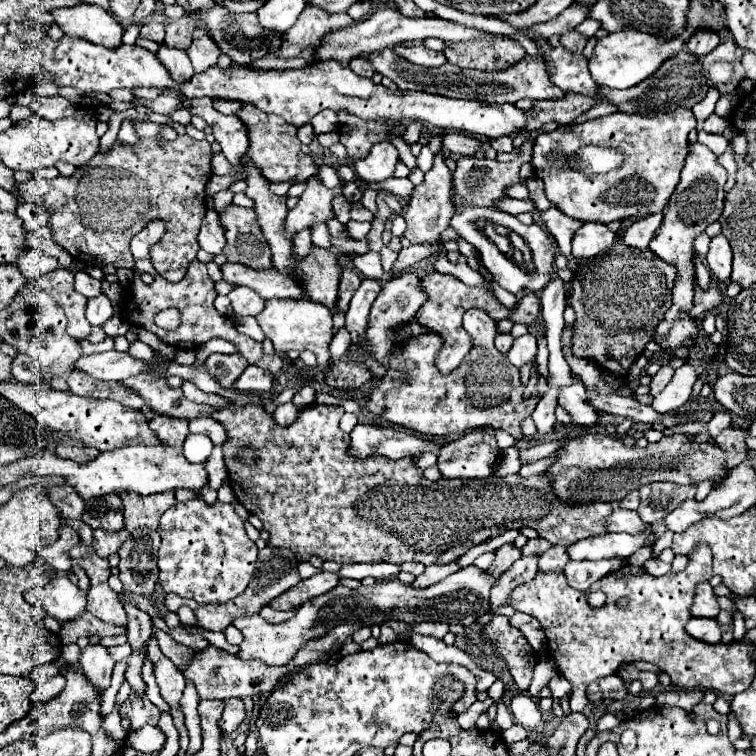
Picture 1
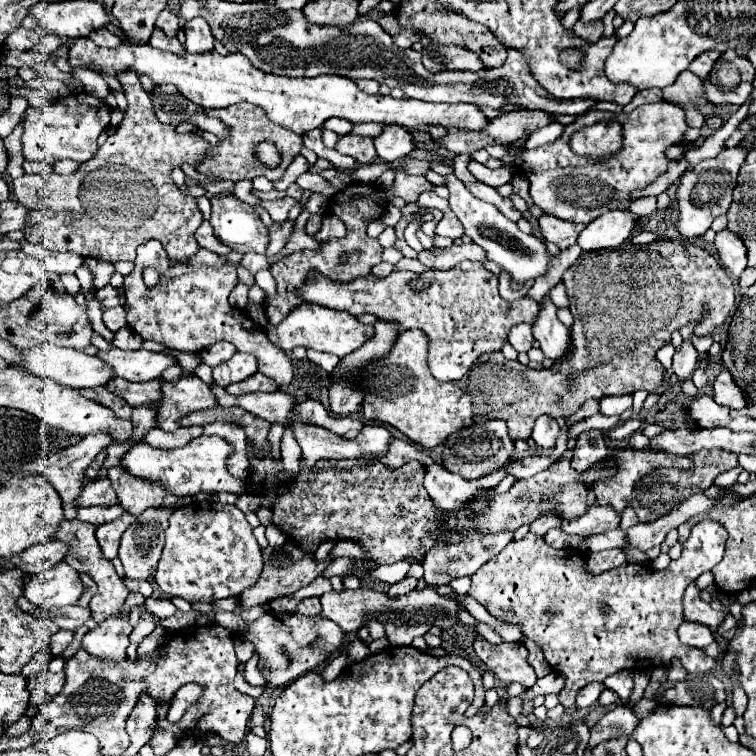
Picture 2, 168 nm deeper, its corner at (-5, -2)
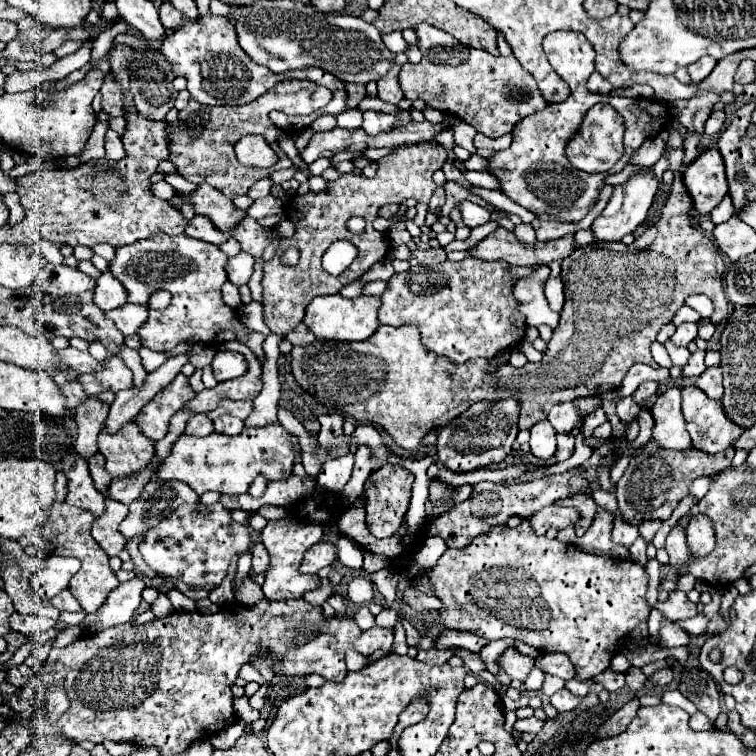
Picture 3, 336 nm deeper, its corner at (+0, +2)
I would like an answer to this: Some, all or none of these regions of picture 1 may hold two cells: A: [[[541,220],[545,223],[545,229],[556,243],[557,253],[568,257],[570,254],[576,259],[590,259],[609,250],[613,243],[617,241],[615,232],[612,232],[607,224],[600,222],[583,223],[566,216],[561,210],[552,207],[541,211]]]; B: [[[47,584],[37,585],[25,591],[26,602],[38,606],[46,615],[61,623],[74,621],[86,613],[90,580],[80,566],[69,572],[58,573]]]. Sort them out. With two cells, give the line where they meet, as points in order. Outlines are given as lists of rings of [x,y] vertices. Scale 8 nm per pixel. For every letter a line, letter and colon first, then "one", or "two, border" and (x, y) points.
A: two, border (584, 223), (572, 236), (572, 254)
B: two, border (66, 573), (75, 584), (86, 593)

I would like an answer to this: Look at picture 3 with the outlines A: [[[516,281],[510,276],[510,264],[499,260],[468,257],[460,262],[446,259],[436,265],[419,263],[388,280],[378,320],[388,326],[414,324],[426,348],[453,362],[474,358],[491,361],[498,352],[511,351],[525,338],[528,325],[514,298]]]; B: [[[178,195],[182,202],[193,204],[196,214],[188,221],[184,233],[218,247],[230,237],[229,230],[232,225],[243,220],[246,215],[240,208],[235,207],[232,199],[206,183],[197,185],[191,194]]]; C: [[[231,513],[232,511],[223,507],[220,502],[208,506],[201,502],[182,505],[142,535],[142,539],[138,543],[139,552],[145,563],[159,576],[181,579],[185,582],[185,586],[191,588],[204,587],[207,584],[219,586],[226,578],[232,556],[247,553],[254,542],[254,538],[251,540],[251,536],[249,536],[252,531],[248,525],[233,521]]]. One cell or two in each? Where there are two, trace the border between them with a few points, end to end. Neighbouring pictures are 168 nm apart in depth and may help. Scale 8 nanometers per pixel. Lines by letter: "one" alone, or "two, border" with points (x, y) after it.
A: one
B: two, border (196, 215), (206, 215), (219, 229), (228, 235)
C: one

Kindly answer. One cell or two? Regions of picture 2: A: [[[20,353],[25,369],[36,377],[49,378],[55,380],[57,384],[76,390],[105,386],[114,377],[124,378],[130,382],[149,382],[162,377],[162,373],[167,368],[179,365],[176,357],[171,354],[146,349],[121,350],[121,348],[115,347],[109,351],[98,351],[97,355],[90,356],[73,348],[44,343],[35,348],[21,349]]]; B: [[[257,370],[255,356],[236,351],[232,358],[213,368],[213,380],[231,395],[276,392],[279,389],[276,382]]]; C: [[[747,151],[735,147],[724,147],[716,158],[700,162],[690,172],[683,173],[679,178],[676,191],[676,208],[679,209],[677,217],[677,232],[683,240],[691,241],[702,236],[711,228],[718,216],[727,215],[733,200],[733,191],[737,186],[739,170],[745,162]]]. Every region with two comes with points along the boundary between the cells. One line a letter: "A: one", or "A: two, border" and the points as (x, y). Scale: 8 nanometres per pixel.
A: two, border (96, 355), (111, 365), (115, 376)
B: two, border (256, 372), (240, 381), (224, 386)
C: one

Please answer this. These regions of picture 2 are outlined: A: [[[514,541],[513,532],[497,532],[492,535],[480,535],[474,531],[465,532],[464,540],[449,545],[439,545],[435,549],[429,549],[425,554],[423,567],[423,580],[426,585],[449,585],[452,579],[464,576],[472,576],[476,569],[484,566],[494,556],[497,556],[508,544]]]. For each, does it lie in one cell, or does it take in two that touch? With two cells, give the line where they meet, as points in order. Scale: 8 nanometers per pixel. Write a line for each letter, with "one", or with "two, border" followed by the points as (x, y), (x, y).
A: one

